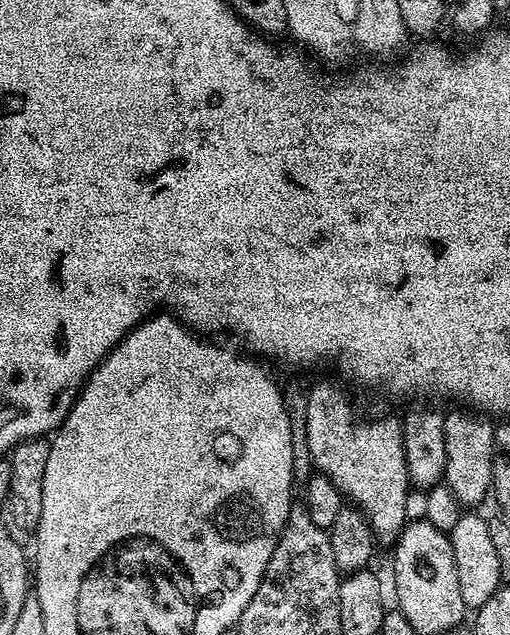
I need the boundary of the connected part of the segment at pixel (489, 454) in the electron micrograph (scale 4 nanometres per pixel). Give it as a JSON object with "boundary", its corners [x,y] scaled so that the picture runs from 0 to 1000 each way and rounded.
{"boundary":[[[898,644],[906,647],[880,647],[869,655],[871,660],[871,704],[873,704],[873,745],[869,748],[869,756],[873,765],[876,765],[882,775],[894,783],[898,792],[906,794],[910,798],[920,798],[920,795],[933,795],[947,789],[949,783],[953,784],[959,781],[963,770],[967,769],[967,756],[969,756],[969,672],[967,668],[953,661],[947,655],[929,652],[927,649]]]}

